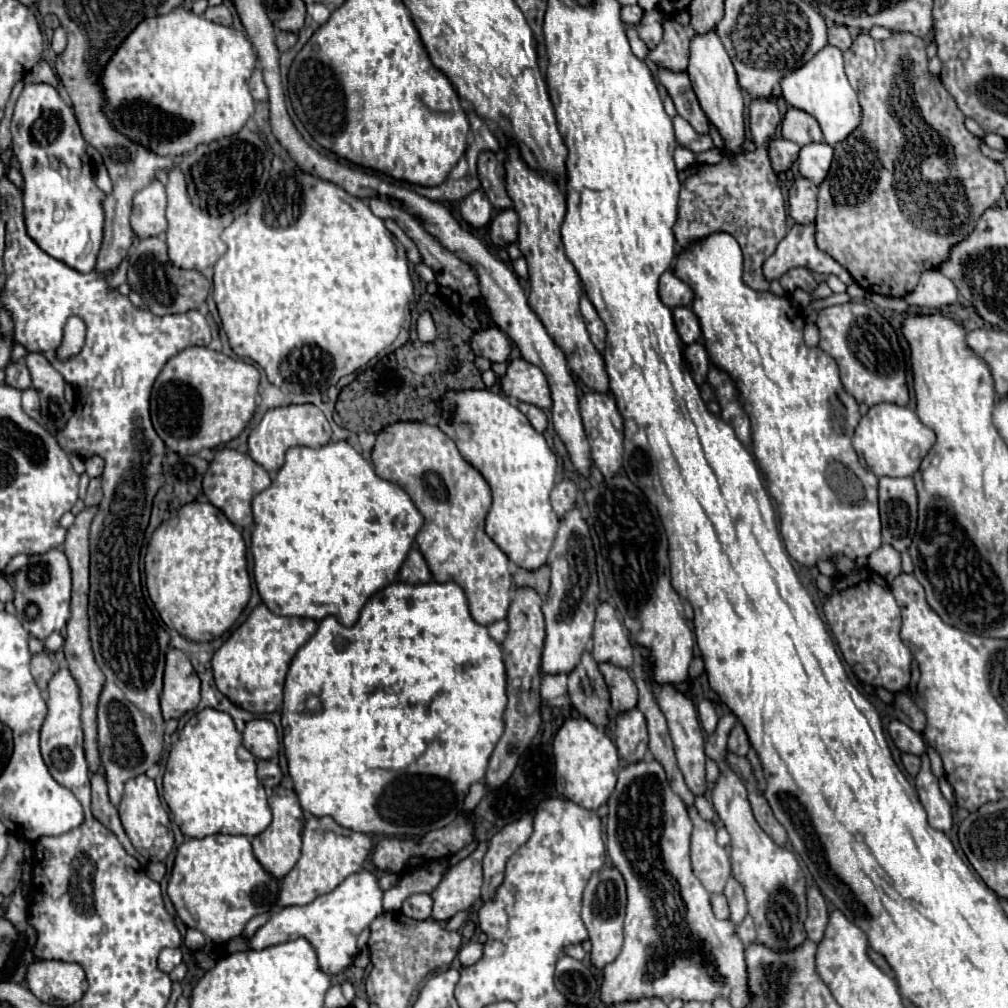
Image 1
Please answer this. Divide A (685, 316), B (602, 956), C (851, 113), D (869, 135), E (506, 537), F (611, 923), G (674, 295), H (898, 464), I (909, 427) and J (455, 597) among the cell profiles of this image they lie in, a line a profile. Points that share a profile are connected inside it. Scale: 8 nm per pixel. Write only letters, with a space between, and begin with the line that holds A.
A
B F
C
D
E
G
H I
J

